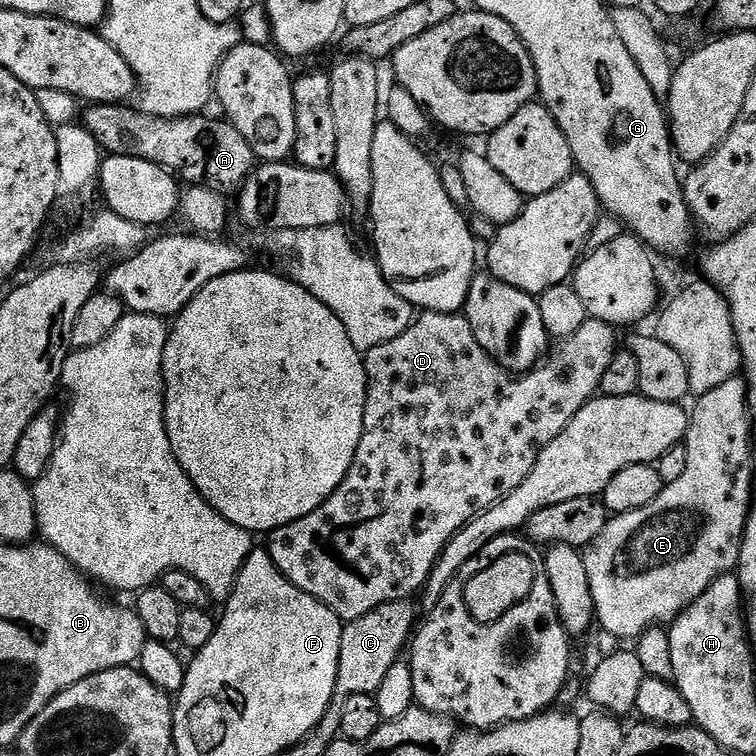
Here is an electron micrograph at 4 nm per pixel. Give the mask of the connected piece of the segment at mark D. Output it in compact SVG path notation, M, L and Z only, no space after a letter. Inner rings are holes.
M421 311L409 328L398 334L398 338L390 338L390 342L382 342L382 346L374 346L374 350L364 356L368 393L364 429L358 442L358 450L354 454L354 462L338 490L334 490L334 494L330 494L330 498L326 498L326 502L322 502L318 510L306 514L306 518L298 518L298 522L275 528L270 533L266 551L270 554L274 566L278 566L280 573L291 584L298 586L298 590L310 594L315 600L334 610L334 614L344 622L362 618L370 614L370 610L383 604L415 597L415 592L417 595L427 584L428 575L432 573L446 542L450 542L450 538L454 538L454 534L458 534L458 530L462 530L462 526L466 526L470 518L494 506L494 502L510 494L514 486L522 486L526 474L534 470L534 462L538 462L540 451L550 442L554 442L554 438L558 438L558 434L566 430L574 414L578 414L578 410L582 410L582 406L586 406L588 401L599 393L602 374L606 374L606 366L610 366L610 358L618 350L616 332L613 325L589 318L575 334L570 334L570 338L559 341L535 368L529 372L513 374L498 366L498 362L494 362L494 358L490 358L490 354L486 354L486 350L478 346L478 338L474 338L474 330L470 330L470 322L464 315L455 312Z

